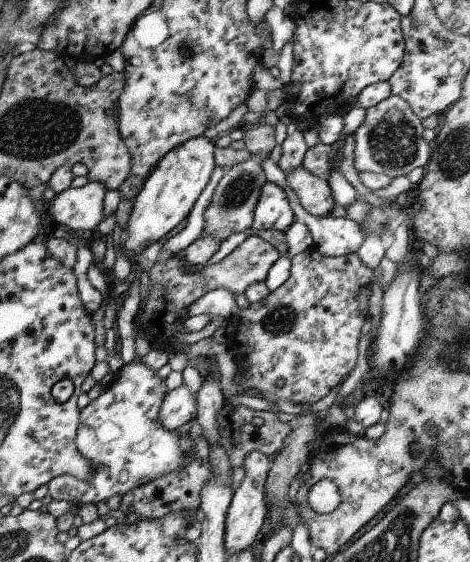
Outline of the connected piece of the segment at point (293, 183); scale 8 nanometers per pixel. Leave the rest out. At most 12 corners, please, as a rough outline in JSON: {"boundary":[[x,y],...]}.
{"boundary":[[303,165],[286,172],[287,191],[304,210],[330,217],[336,202],[327,180]]}

